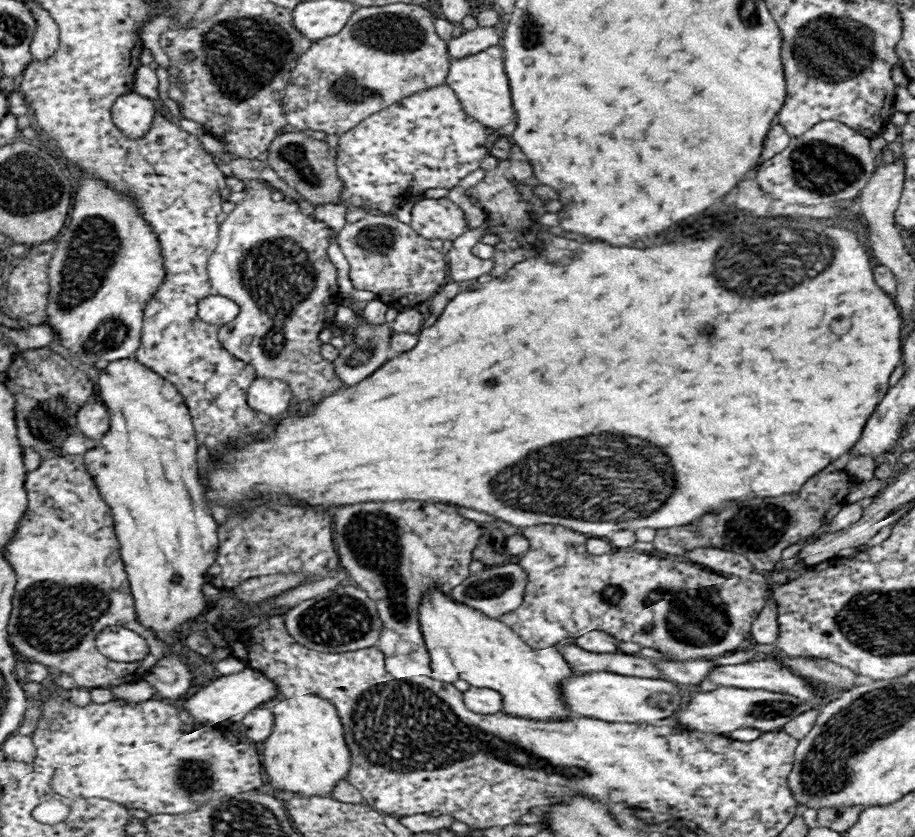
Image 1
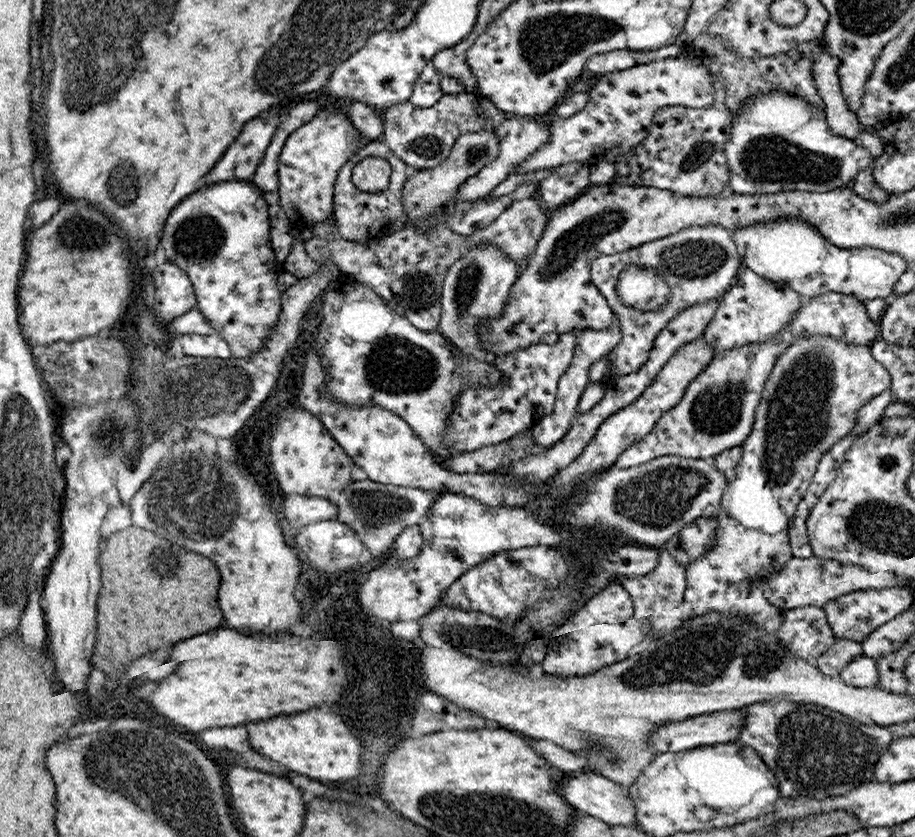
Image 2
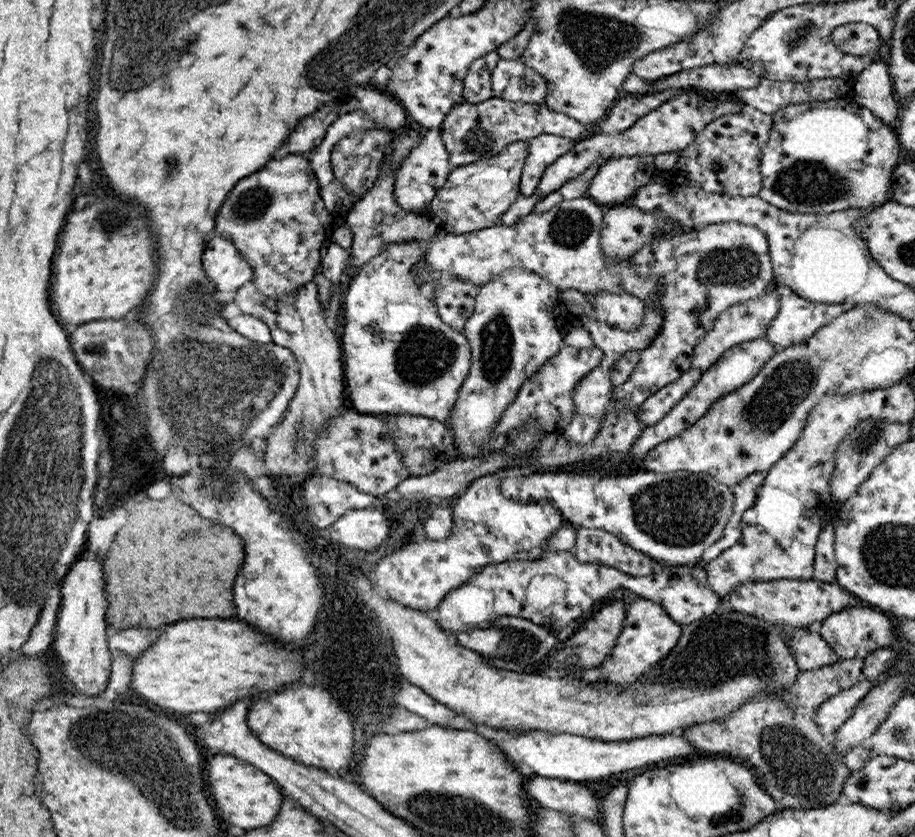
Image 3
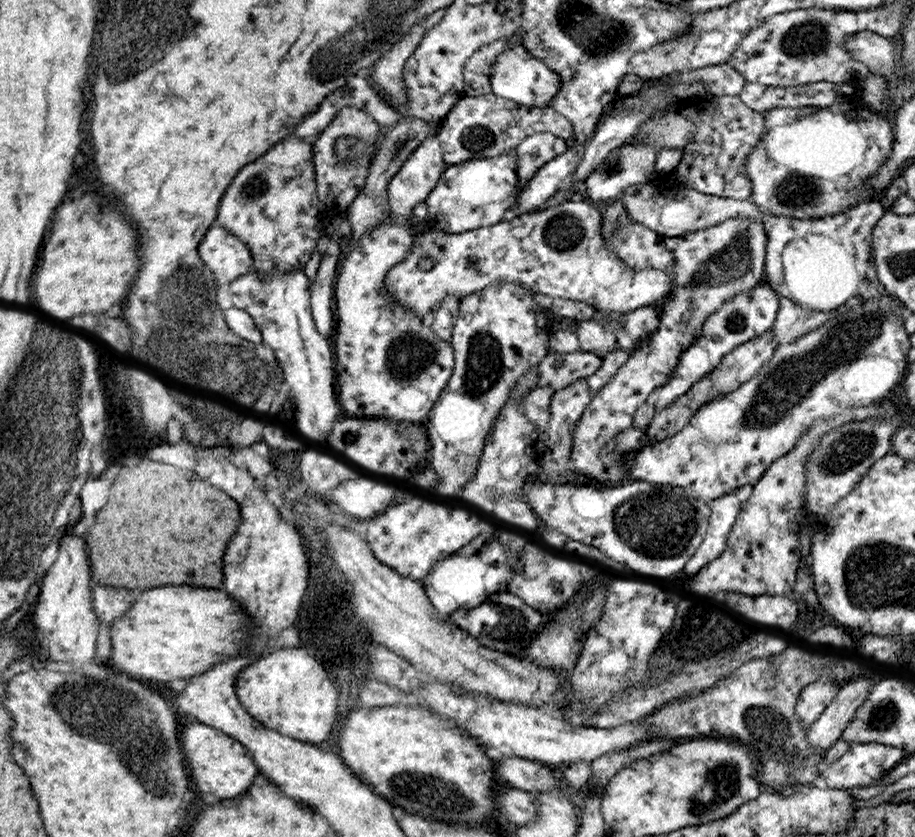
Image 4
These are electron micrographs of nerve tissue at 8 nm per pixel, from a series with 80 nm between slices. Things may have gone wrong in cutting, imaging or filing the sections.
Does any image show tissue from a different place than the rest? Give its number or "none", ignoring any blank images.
1

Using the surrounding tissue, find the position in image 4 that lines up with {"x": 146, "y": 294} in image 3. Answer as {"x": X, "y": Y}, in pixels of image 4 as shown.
{"x": 133, "y": 286}

